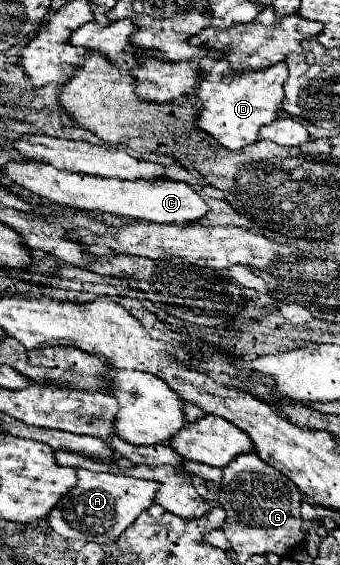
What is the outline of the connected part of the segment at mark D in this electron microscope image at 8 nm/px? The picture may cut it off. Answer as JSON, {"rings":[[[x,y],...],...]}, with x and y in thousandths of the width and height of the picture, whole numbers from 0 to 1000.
{"rings":[[[659,96],[629,113],[624,127],[606,131],[582,152],[582,173],[594,188],[576,219],[600,234],[629,241],[671,265],[700,265],[753,251],[765,227],[776,219],[794,219],[829,202],[829,173],[835,173],[829,152],[841,138],[847,138],[847,113],[835,110],[788,117],[776,124],[688,127],[671,96]]]}

